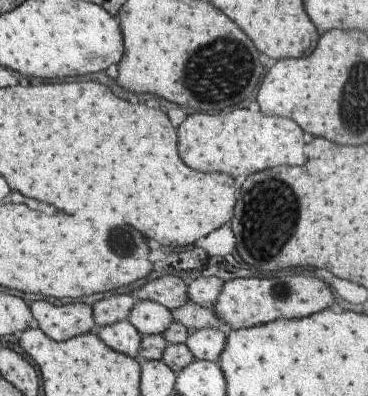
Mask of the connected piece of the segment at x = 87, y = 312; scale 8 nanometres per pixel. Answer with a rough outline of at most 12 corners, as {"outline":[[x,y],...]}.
{"outline":[[33,303],[37,327],[62,342],[93,331],[85,303]]}

